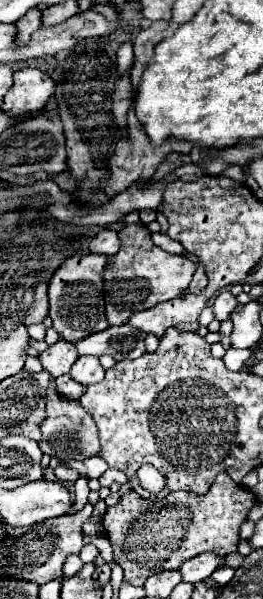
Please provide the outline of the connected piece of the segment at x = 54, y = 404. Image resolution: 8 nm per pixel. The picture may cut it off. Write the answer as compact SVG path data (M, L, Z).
M51 378L49 382L45 404L47 404L47 414L45 414L45 420L41 422L41 440L39 440L39 448L43 454L51 458L59 458L61 462L69 462L69 460L83 462L85 458L99 456L101 444L99 444L97 424L91 412L85 410L79 400L69 400L61 396L55 388L55 378Z

